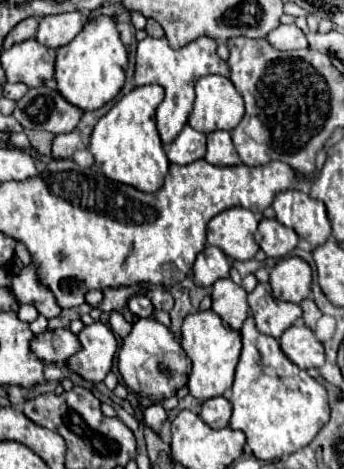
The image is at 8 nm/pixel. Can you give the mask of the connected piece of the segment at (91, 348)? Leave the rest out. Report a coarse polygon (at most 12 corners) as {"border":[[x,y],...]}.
{"border":[[102,322],[82,328],[68,368],[86,382],[110,372],[118,342]]}

